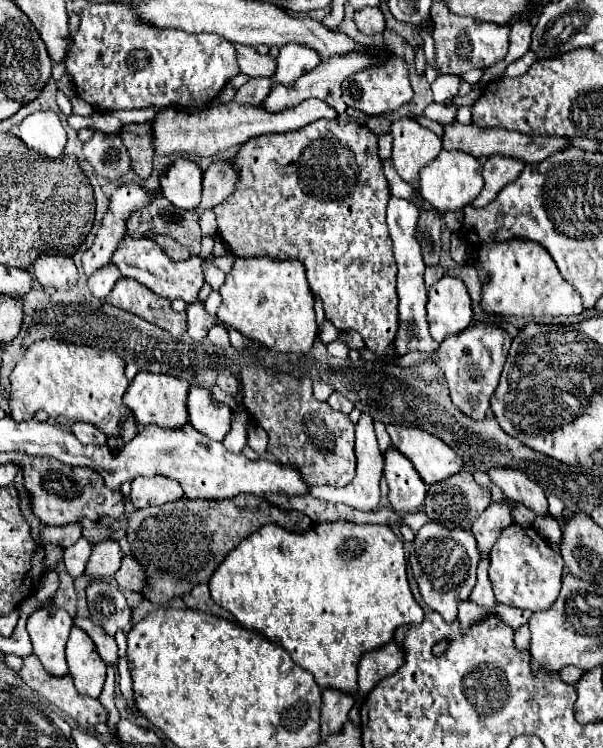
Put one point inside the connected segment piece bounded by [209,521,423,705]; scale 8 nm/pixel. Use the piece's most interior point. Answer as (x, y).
(328, 596)

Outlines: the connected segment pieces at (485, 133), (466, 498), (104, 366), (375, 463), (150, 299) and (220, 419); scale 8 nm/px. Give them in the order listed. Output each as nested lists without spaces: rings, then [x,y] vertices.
[[[457,121],[445,125],[445,137],[443,137],[443,147],[449,151],[465,151],[471,153],[473,157],[481,155],[507,155],[507,157],[517,157],[525,163],[537,163],[547,159],[553,153],[559,153],[571,143],[565,137],[527,137],[525,133],[515,133],[515,131],[503,131],[503,129],[477,129],[475,125],[461,125]]]
[[[469,471],[455,473],[447,477],[441,483],[435,483],[429,487],[425,497],[425,513],[431,521],[441,523],[443,527],[459,527],[459,529],[471,529],[471,523],[491,505],[491,493],[489,489],[475,483],[473,475]]]
[[[57,339],[35,341],[17,361],[9,381],[9,415],[15,421],[33,419],[33,415],[41,409],[59,425],[85,421],[99,427],[107,437],[123,437],[125,443],[137,435],[135,417],[123,405],[123,393],[129,387],[125,361],[111,349],[65,343]]]
[[[361,415],[357,425],[355,425],[355,449],[357,449],[357,473],[355,473],[353,481],[343,489],[315,485],[309,489],[311,497],[331,501],[331,503],[343,503],[343,505],[363,509],[363,511],[373,511],[377,507],[377,503],[379,503],[379,479],[383,477],[383,455],[379,453],[379,447],[377,447],[377,437],[375,437],[371,415]]]
[[[119,279],[113,291],[107,297],[109,305],[115,305],[123,311],[135,313],[145,321],[169,331],[171,335],[183,335],[187,331],[187,315],[171,309],[171,301],[155,297],[145,285],[139,285],[131,279]]]
[[[191,387],[187,395],[187,413],[189,413],[189,423],[201,431],[207,433],[213,441],[223,441],[231,427],[231,417],[233,411],[211,399],[209,391],[205,387]]]

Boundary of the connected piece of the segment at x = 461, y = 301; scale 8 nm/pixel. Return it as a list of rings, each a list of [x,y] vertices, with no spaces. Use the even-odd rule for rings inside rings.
[[[445,275],[443,279],[439,279],[435,285],[429,287],[427,291],[429,295],[429,301],[427,301],[427,321],[429,321],[429,331],[431,331],[431,337],[441,343],[445,337],[449,335],[455,335],[455,333],[461,333],[463,329],[467,329],[471,325],[471,297],[467,293],[467,287],[465,283],[459,279],[459,277],[451,277],[451,275]]]

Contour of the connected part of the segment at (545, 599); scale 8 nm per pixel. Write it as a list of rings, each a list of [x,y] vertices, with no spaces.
[[[509,525],[503,529],[499,539],[491,549],[491,567],[489,579],[495,591],[497,603],[529,609],[529,611],[543,611],[553,605],[559,595],[563,577],[563,557],[557,549],[553,549],[533,527],[523,525]]]

